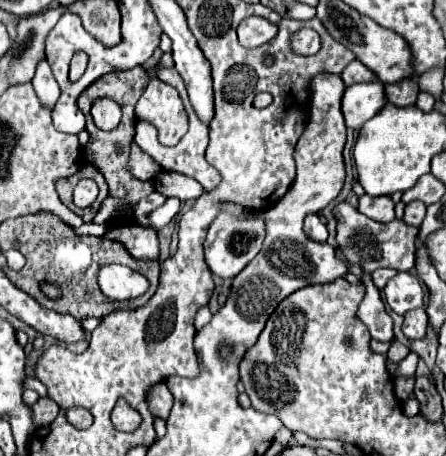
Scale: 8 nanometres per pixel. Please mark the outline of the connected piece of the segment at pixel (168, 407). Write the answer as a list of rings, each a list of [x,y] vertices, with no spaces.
[[[156,385],[156,389],[154,389],[156,393],[152,395],[152,403],[150,403],[150,409],[156,413],[156,417],[160,417],[160,419],[168,419],[168,415],[170,415],[170,411],[172,411],[172,405],[174,405],[174,397],[172,397],[172,393],[168,391],[168,387],[166,385]]]

